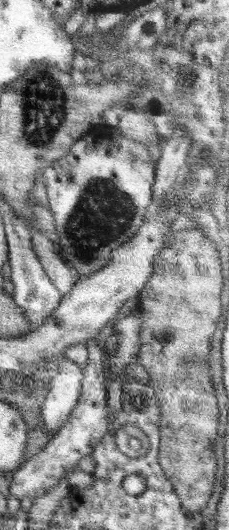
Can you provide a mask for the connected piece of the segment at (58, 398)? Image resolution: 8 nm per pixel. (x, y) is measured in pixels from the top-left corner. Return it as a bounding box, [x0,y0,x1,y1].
[42,355,83,438]

